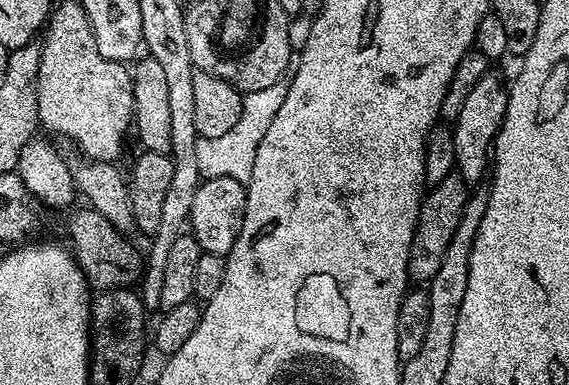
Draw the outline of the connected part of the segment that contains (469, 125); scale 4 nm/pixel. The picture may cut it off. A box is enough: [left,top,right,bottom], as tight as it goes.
[453,71,510,183]

